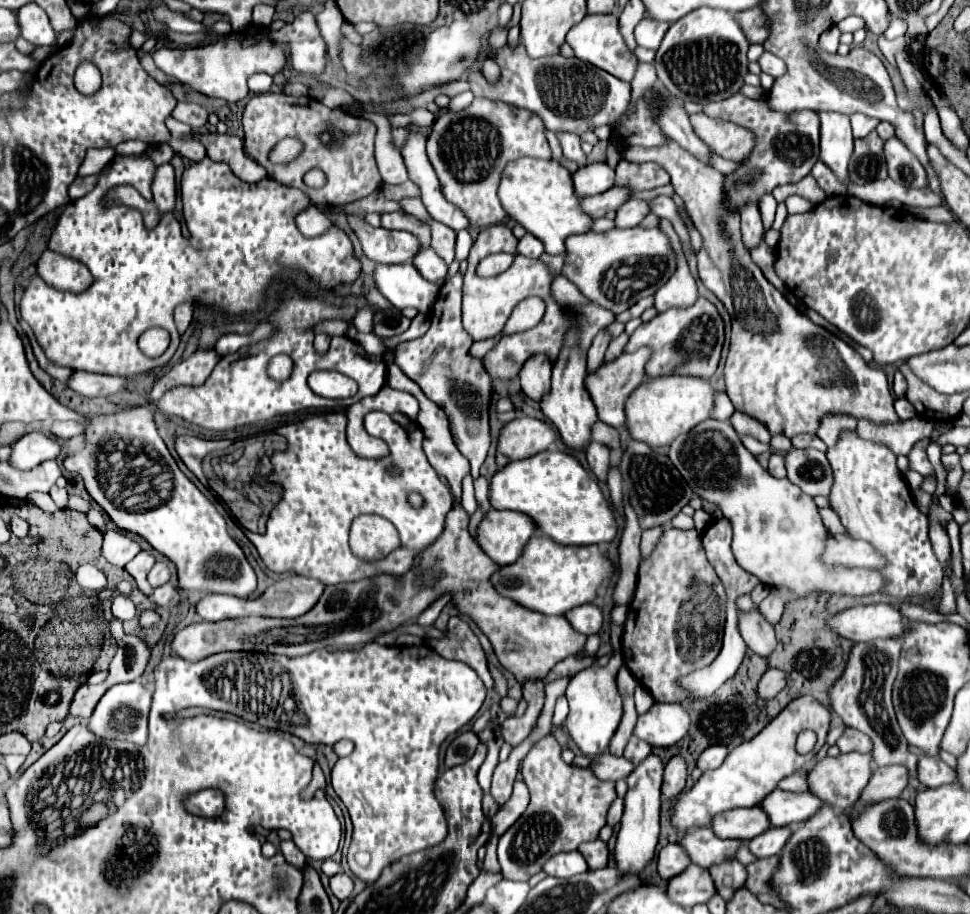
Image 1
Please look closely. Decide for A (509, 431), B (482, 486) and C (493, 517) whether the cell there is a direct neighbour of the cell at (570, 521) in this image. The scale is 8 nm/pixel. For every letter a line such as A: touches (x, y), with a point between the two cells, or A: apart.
A: touches (524, 458)
B: touches (488, 494)
C: touches (521, 512)

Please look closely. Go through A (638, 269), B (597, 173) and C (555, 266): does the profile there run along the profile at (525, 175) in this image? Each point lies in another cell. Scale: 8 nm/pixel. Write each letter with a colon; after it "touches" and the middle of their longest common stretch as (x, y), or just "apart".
A: touches (570, 236)
B: touches (575, 188)
C: touches (554, 255)

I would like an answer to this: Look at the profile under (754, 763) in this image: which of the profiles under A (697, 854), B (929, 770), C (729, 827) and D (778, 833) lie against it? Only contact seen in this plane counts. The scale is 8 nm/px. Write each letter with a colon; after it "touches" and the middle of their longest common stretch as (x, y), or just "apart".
A: touches (697, 828)
B: apart
C: touches (733, 809)
D: apart

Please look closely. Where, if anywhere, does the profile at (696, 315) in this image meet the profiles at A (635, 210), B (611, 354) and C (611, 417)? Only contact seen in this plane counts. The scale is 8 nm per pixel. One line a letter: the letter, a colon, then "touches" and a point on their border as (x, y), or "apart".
A: apart
B: touches (626, 344)
C: touches (649, 357)

